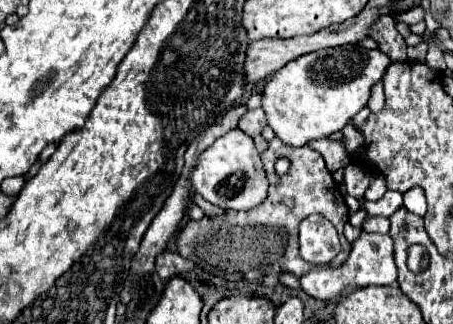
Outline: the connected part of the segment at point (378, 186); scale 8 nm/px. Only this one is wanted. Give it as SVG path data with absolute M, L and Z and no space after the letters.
M375 174L374 179L371 179L370 185L365 192L366 200L375 202L384 195L386 183L381 176L381 174Z

